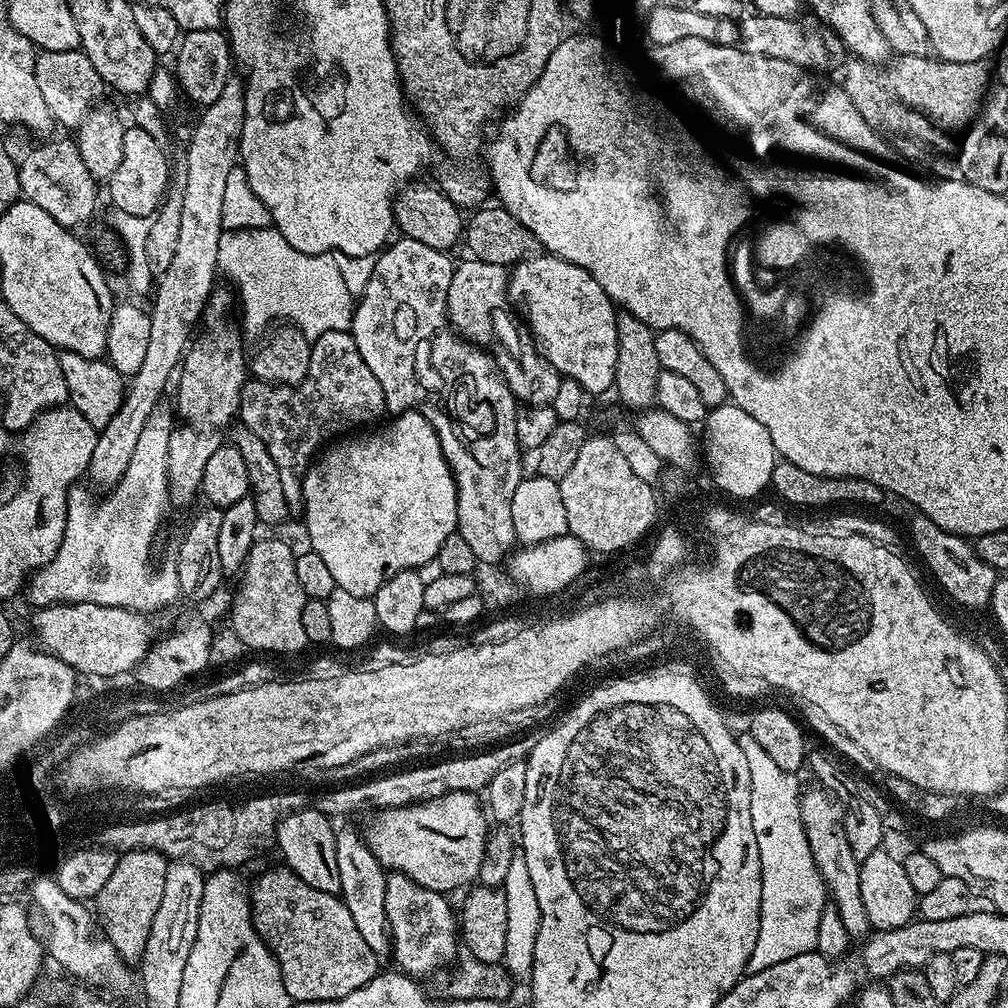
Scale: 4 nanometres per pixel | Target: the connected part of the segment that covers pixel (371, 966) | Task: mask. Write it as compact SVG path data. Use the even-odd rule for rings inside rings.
M279 867L253 886L250 907L252 926L280 967L283 995L293 1002L337 1000L369 984L378 975L378 957L366 946L343 900L337 893L306 886L298 874Z

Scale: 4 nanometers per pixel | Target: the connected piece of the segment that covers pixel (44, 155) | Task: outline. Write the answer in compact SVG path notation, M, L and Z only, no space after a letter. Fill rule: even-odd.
M75 139L48 140L45 144L38 145L24 161L21 159L18 167L23 199L34 202L34 206L42 206L42 210L46 210L46 214L50 214L50 218L54 218L54 222L58 222L63 228L76 230L79 229L79 224L84 224L91 218L92 211L96 208L98 181L90 174L90 170L86 170Z

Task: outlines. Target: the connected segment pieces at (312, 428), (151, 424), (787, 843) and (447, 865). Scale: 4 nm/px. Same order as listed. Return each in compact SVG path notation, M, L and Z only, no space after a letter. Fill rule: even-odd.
M351 331L327 332L315 337L311 341L311 346L310 370L302 383L295 386L273 386L252 378L240 391L239 423L256 434L266 446L266 450L270 450L270 458L274 458L282 476L284 494L289 498L299 497L300 482L304 479L304 473L307 472L309 464L317 453L329 441L341 434L363 429L360 428L363 424L374 423L386 412L382 386L378 386L378 378L374 378L370 366L362 362L362 354L358 354L358 346L354 342Z
M163 406L153 409L148 421L144 423L142 438L138 438L138 446L134 450L134 458L130 458L130 466L126 466L124 477L116 483L116 487L107 493L105 500L95 504L86 489L76 486L68 494L68 517L66 530L62 538L62 546L58 546L58 554L46 566L31 573L26 584L28 600L33 609L46 608L50 604L78 604L90 602L98 606L114 606L115 608L133 608L135 612L156 614L172 599L177 599L178 589L175 575L168 572L152 572L152 543L156 540L156 531L160 528L160 519L170 505L168 495L168 442L172 433L174 416Z
M751 731L739 733L738 739L742 754L746 754L746 766L750 766L750 822L754 822L754 838L758 838L758 858L762 862L758 942L754 942L754 954L750 954L747 967L748 972L757 972L816 948L826 889L802 826L802 784L796 781L797 773L781 770L752 737Z
M471 791L448 792L432 800L373 811L369 815L372 817L364 824L362 839L385 870L401 872L406 878L418 882L418 886L426 886L426 890L452 894L455 888L462 887L463 889L471 885L477 879L479 870L483 866L490 827L488 828L489 821L486 819L486 812L481 801L479 804L475 798L477 797Z

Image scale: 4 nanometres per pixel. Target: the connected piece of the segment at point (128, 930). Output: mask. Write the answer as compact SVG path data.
M138 848L123 853L116 861L114 874L110 874L106 886L102 886L102 890L96 896L94 916L98 921L99 931L105 940L111 942L125 965L139 965L146 950L146 938L150 938L154 914L158 914L158 906L162 903L169 863L168 857L153 849Z

